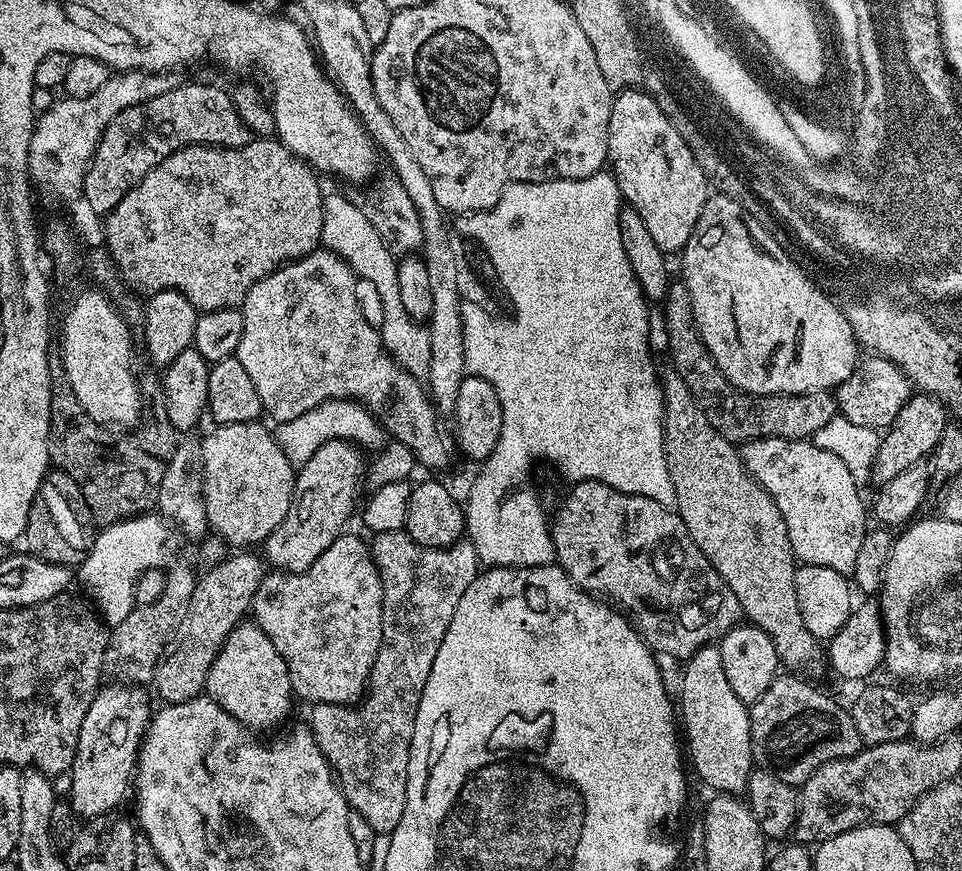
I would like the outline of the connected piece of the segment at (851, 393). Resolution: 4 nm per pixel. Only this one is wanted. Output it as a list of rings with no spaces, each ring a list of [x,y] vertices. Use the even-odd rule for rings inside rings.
[[[875,354],[867,358],[869,360],[861,359],[850,374],[850,378],[846,378],[846,382],[842,382],[834,389],[836,406],[839,415],[854,422],[854,426],[887,430],[891,428],[898,412],[906,406],[914,389],[898,366]]]

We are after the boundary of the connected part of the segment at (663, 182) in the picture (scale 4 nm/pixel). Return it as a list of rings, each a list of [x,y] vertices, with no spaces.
[[[639,87],[626,88],[615,93],[608,127],[608,158],[610,171],[620,187],[621,197],[626,201],[627,207],[638,210],[654,242],[658,242],[665,254],[683,252],[686,242],[690,242],[690,234],[694,234],[694,226],[702,214],[702,206],[708,201],[710,185],[689,146],[671,124],[670,118],[662,112],[655,98]]]

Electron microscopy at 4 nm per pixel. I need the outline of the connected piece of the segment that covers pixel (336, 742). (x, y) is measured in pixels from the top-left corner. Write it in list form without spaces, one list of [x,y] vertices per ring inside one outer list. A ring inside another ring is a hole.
[[[404,530],[377,532],[371,539],[372,563],[382,582],[382,642],[370,683],[359,706],[311,705],[310,727],[320,753],[336,773],[349,809],[364,816],[376,834],[390,834],[398,826],[406,802],[411,719],[446,626],[450,626],[466,586],[478,575],[478,561],[474,546],[467,542],[450,548],[423,548]]]

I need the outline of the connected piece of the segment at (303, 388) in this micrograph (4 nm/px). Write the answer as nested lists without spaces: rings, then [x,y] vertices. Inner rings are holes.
[[[327,250],[314,251],[301,260],[276,268],[266,278],[254,282],[246,294],[242,305],[242,342],[238,342],[235,358],[242,362],[250,382],[254,382],[254,390],[258,390],[264,412],[272,415],[276,424],[290,422],[328,400],[354,400],[373,406],[384,396],[380,388],[388,388],[392,384],[392,392],[396,395],[392,400],[392,416],[384,420],[385,430],[392,435],[389,437],[397,444],[405,444],[415,454],[417,465],[444,468],[448,464],[448,444],[436,421],[437,409],[425,385],[399,367],[385,350],[377,325],[371,324],[360,309],[356,284],[358,277],[352,267],[342,257]]]

